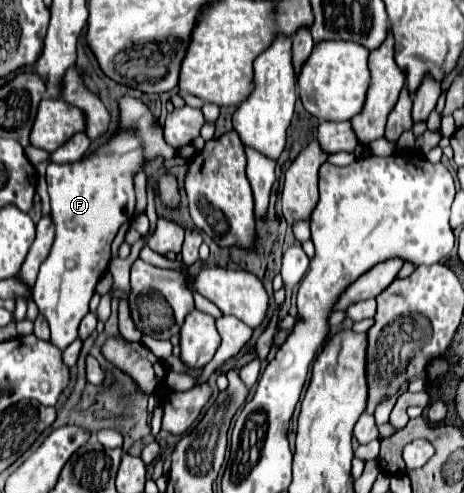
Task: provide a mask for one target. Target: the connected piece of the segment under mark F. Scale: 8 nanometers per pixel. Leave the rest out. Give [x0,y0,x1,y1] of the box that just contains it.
[32,96,176,350]

